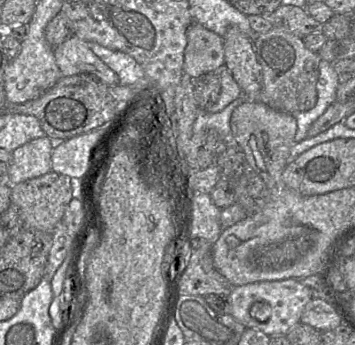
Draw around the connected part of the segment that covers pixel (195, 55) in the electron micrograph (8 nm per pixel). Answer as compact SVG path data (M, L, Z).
M191 22L186 30L187 44L183 72L194 79L224 67L223 38L202 25Z

